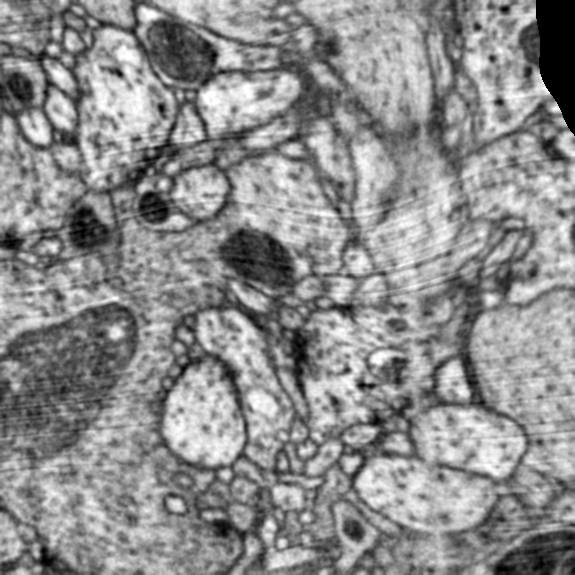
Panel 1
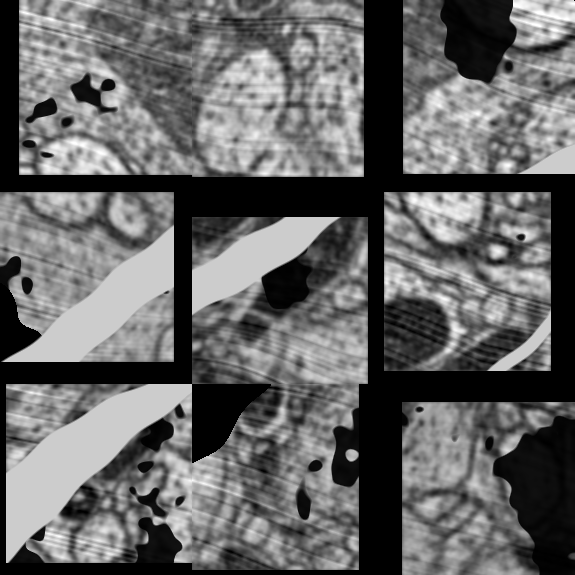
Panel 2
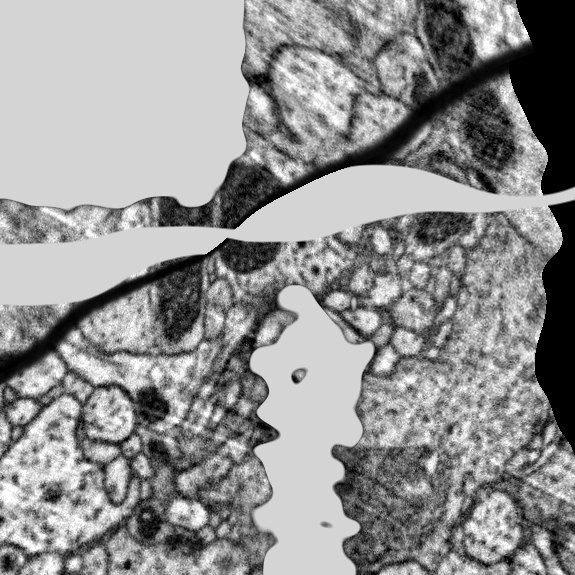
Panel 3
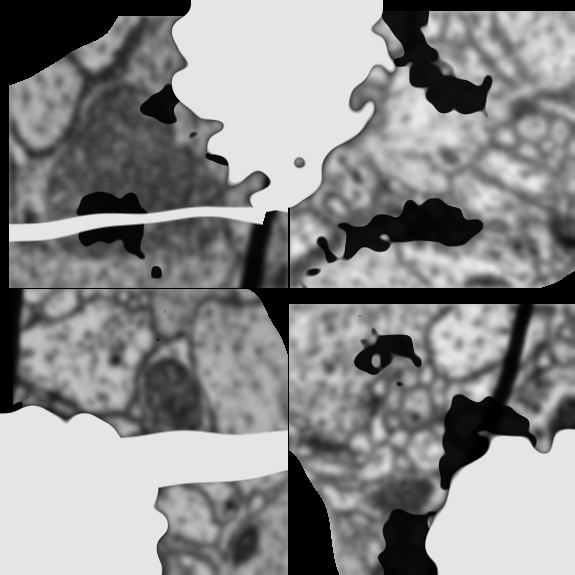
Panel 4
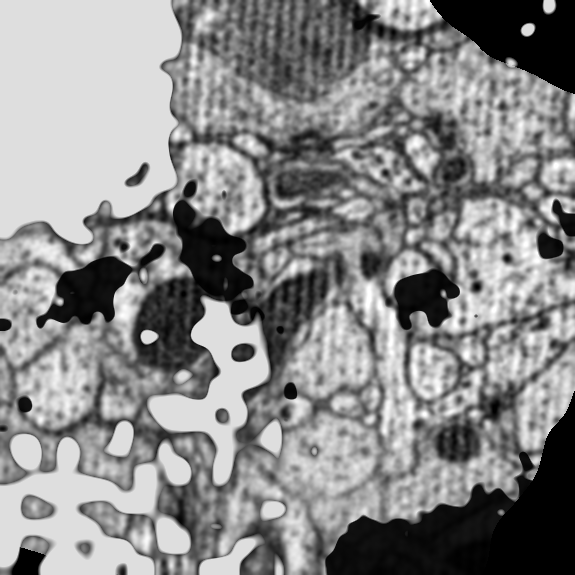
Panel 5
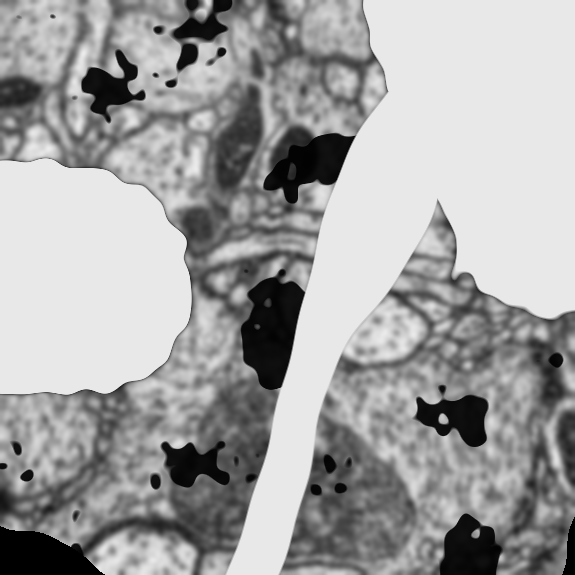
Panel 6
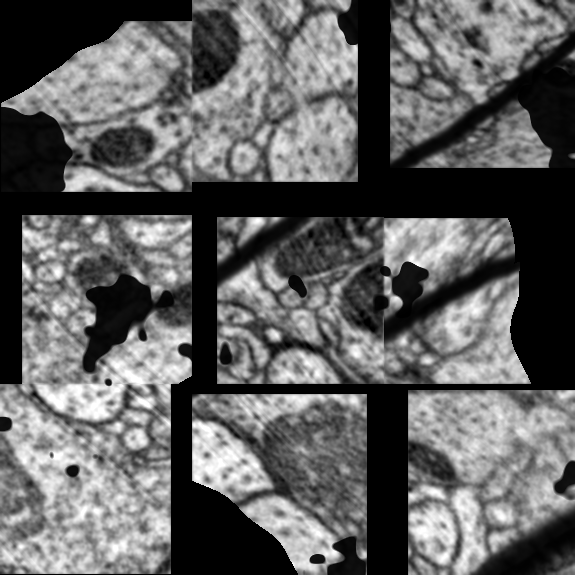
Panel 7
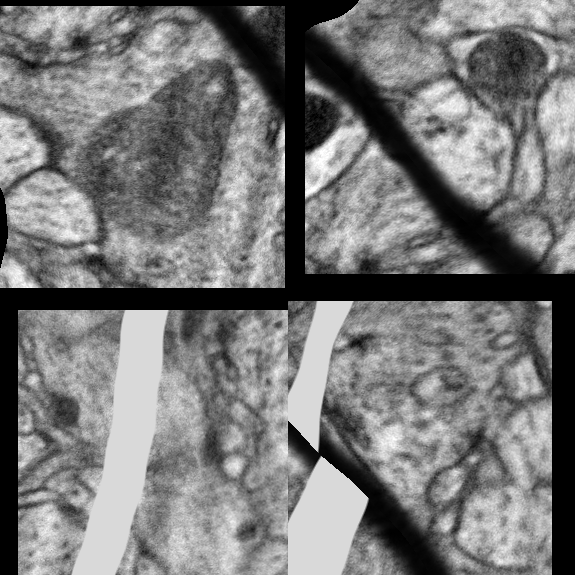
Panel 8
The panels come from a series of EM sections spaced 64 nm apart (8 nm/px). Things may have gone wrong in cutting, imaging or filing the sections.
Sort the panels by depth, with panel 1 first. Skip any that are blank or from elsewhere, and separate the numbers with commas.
1, 8, 4, 6, 2, 7, 3, 5

